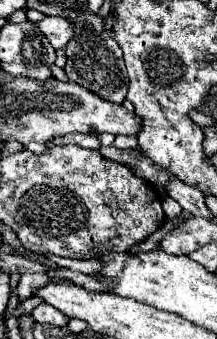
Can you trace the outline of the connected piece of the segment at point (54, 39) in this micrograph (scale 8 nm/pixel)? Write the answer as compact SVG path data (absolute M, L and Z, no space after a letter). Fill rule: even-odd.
M45 16L43 20L35 22L35 26L45 34L45 38L51 42L53 48L65 48L67 42L73 36L73 28L69 20L63 20L61 16Z

